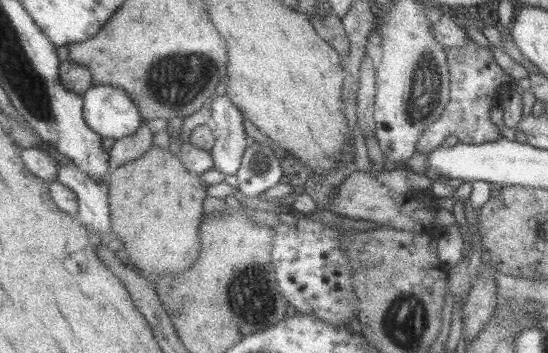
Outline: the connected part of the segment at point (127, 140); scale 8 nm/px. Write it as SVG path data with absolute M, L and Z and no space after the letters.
M141 119L136 133L115 140L112 149L108 151L108 165L110 169L134 161L144 154L152 144L152 133L147 127L146 121Z

